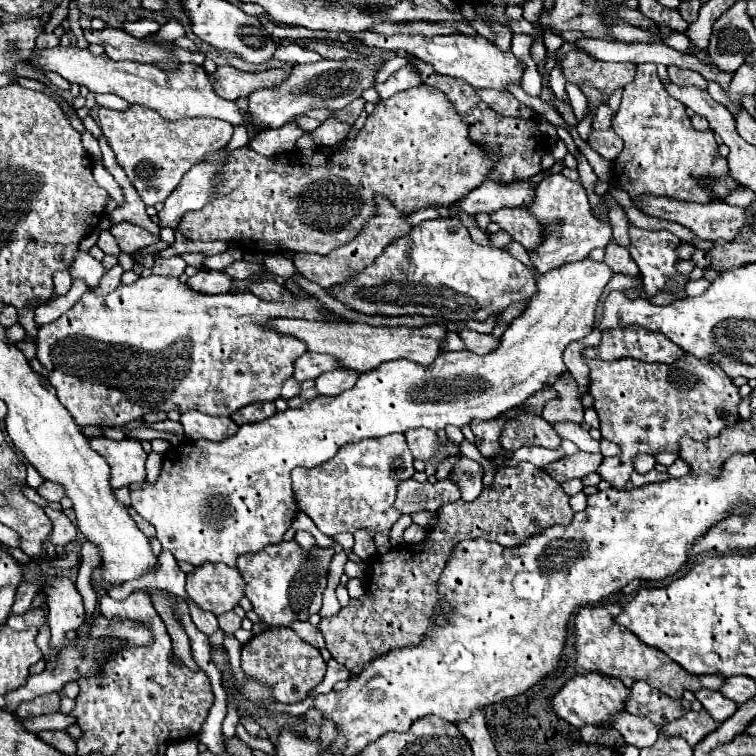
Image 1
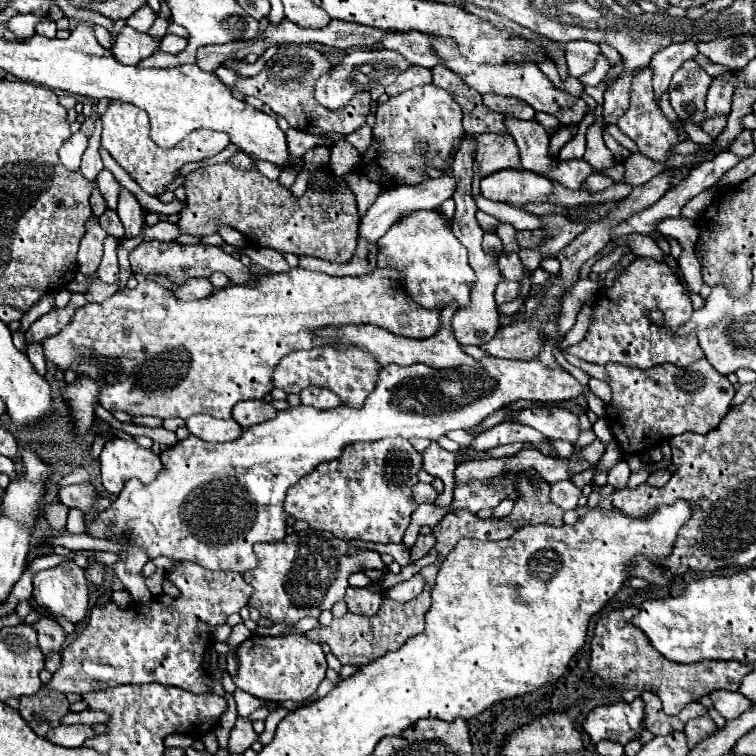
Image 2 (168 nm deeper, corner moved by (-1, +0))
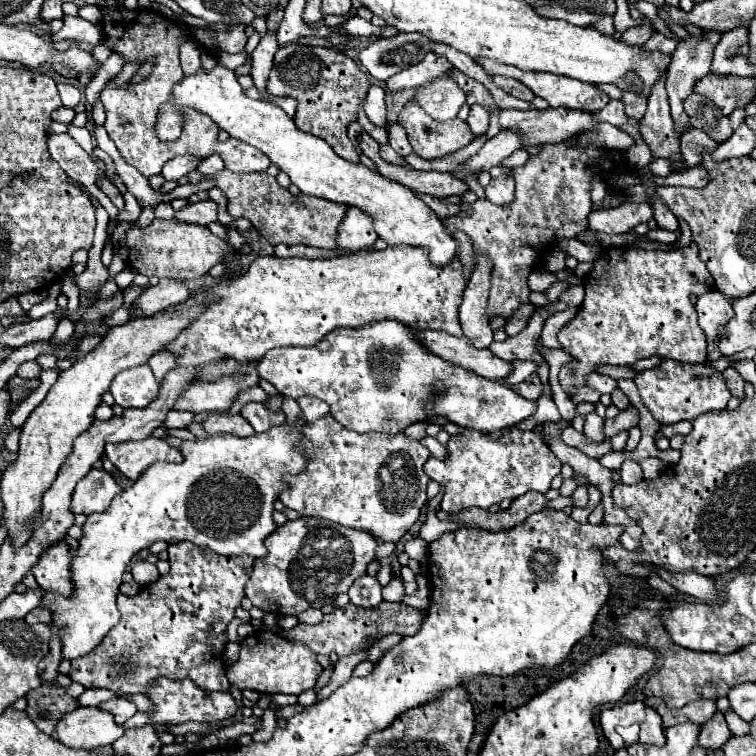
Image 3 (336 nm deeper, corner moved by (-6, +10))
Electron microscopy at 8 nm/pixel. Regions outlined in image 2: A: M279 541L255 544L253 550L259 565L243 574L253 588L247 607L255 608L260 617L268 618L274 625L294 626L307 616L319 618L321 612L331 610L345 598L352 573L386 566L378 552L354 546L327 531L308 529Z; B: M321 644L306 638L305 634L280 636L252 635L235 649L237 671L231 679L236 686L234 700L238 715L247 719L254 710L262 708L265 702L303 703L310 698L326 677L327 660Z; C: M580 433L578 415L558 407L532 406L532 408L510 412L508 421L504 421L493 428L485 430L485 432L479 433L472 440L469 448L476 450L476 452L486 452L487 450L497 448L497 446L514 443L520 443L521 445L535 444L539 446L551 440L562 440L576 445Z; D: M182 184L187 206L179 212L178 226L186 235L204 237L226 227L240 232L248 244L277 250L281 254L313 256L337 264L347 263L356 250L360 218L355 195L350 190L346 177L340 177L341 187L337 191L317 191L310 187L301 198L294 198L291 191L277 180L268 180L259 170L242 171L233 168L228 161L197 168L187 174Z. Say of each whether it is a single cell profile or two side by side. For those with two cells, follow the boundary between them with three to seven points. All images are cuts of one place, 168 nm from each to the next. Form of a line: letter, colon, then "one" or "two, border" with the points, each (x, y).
A: one
B: two, border (236, 689), (241, 689), (265, 701)
C: two, border (508, 421), (529, 425), (541, 432), (549, 441)
D: one

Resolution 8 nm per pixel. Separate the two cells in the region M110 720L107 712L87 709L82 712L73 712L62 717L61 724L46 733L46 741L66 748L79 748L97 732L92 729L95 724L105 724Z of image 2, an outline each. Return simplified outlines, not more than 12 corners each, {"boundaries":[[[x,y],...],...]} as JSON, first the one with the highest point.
{"boundaries":[[[87,709],[71,711],[61,724],[93,726],[110,720],[107,712]],[[60,724],[46,741],[79,748],[97,732],[89,725]]]}

